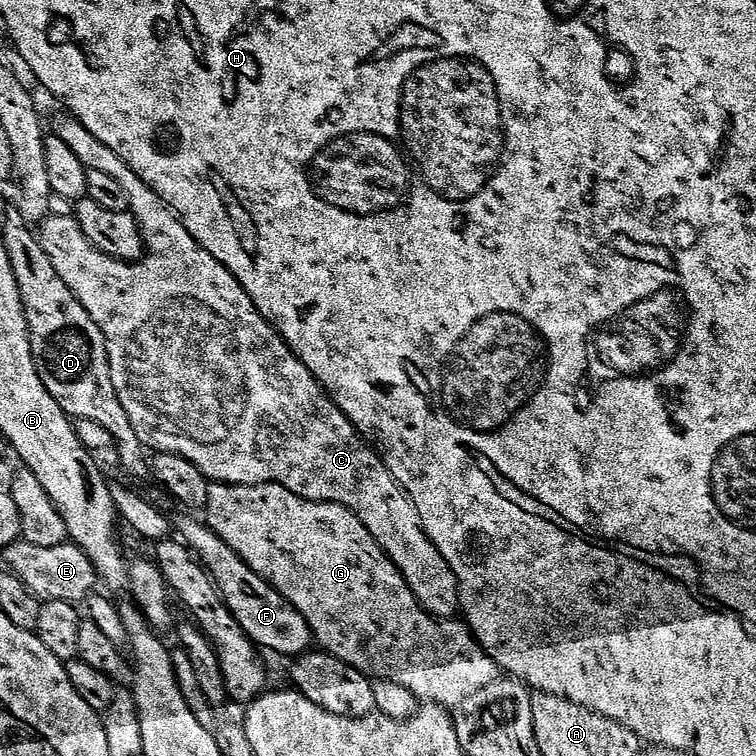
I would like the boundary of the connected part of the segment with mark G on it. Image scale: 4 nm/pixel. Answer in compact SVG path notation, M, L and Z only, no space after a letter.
M216 482L208 490L207 512L206 523L208 527L218 533L262 579L275 586L304 615L312 630L315 643L342 662L354 666L365 676L378 680L389 680L398 686L406 686L406 690L410 690L416 695L417 701L431 702L441 706L453 706L452 704L460 704L463 700L464 703L471 701L473 696L477 696L479 692L482 692L486 686L493 684L501 675L500 665L496 663L493 657L488 655L480 641L473 636L472 629L468 627L467 623L460 621L459 624L459 619L456 618L439 620L420 607L420 601L417 600L410 585L405 582L404 575L397 570L396 565L392 563L392 559L382 551L380 543L373 538L368 527L356 517L355 512L350 511L346 506L319 504L317 500L304 500L295 492L283 488L280 484L221 484Z

